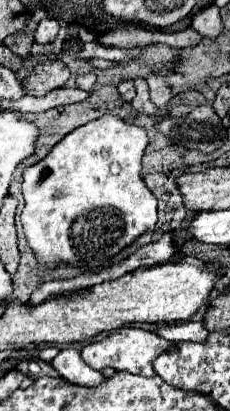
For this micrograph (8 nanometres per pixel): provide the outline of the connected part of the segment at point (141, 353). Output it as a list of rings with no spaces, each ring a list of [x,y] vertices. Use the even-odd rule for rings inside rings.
[[[122,328],[110,336],[106,336],[104,340],[86,344],[82,348],[82,358],[88,366],[102,370],[102,368],[114,368],[114,370],[122,370],[122,372],[130,372],[130,374],[142,374],[142,376],[154,376],[154,368],[152,368],[152,360],[156,356],[160,356],[162,352],[166,352],[170,348],[170,342],[156,336],[154,332],[148,330],[140,330],[140,328]]]

